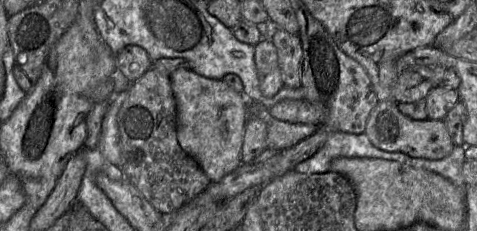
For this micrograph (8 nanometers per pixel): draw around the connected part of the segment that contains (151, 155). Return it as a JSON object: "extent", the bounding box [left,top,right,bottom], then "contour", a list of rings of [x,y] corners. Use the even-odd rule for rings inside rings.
{"extent":[118,65,212,214],"contour":[[[154,65],[128,89],[128,96],[118,113],[119,145],[121,162],[119,167],[126,179],[161,214],[177,211],[212,183],[200,165],[180,146],[177,139],[177,109],[170,75]]]}

